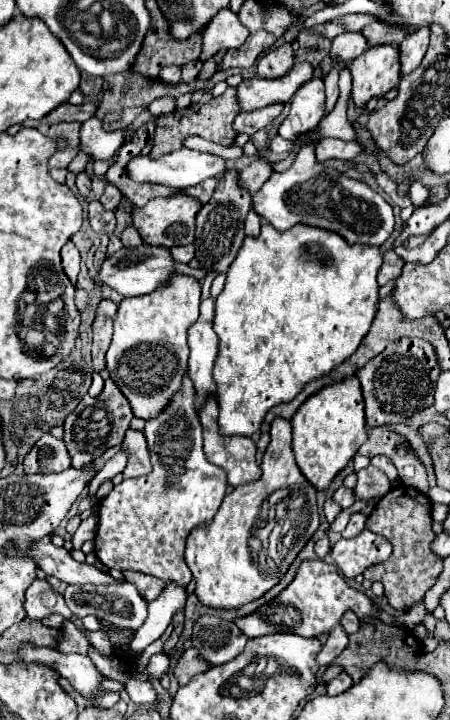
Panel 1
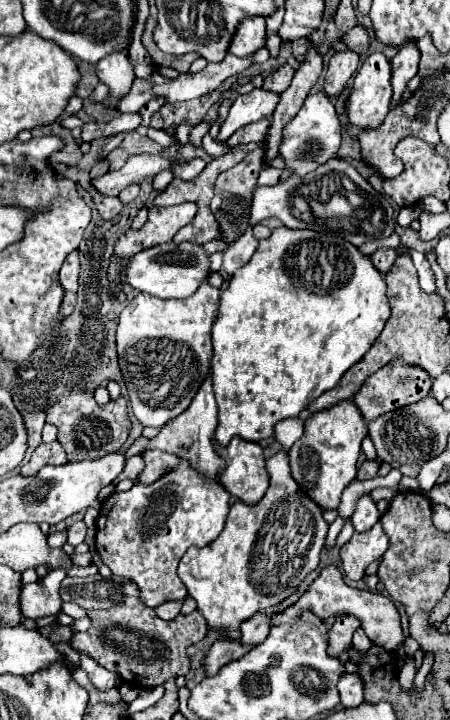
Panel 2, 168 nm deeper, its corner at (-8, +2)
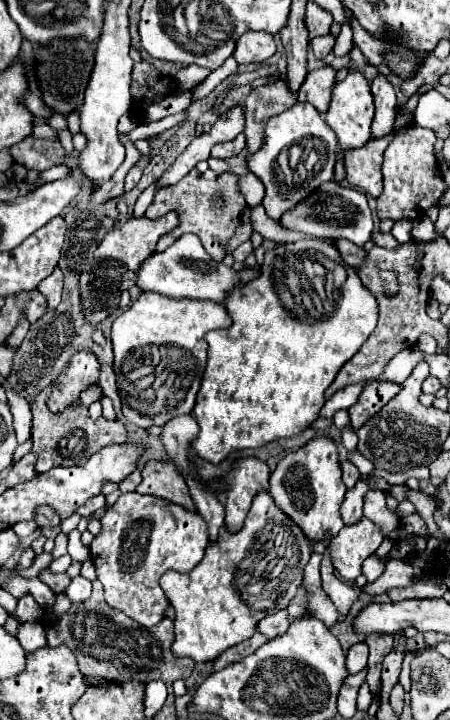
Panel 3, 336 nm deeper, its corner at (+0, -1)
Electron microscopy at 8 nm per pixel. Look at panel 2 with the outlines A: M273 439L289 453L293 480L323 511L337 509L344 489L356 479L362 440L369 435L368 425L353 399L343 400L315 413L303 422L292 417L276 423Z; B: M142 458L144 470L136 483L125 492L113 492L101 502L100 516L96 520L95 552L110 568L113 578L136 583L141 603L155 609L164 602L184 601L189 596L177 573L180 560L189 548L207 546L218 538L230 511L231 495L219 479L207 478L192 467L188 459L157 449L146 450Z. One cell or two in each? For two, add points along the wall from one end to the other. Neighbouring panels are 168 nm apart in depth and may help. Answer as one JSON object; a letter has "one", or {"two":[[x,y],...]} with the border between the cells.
{"A":{"two":[[304,422],[303,434],[289,448],[288,452]]},"B":{"two":[[178,457],[175,466],[158,479],[150,483],[136,482]]}}

